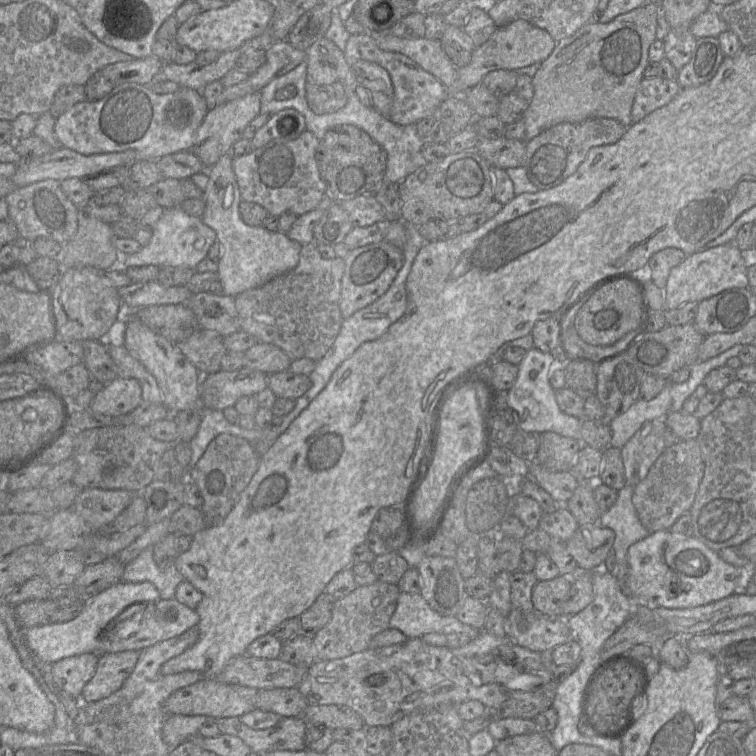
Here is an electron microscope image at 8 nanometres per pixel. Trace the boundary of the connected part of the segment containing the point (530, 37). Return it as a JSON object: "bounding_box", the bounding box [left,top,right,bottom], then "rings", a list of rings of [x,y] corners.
{"bounding_box":[451,19,556,95],"rings":[[[522,19],[498,27],[484,44],[474,48],[470,63],[458,68],[458,78],[452,86],[451,95],[462,95],[474,86],[481,84],[484,76],[491,71],[498,69],[516,71],[532,64],[541,64],[550,56],[556,43],[546,30]]]}

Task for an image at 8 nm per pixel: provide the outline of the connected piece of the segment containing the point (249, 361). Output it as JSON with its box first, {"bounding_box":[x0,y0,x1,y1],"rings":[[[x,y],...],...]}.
{"bounding_box":[245,343,292,375],"rings":[[[257,343],[245,352],[245,367],[268,375],[289,371],[292,360],[279,347],[268,343]]]}

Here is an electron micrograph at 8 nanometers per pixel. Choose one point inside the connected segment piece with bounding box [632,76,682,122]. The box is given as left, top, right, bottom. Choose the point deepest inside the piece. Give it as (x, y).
(655, 92)

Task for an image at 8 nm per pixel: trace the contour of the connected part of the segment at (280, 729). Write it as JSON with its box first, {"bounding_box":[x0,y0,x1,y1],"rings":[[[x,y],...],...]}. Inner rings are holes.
{"bounding_box":[216,717,307,753],"rings":[[[240,717],[216,719],[221,734],[240,738],[253,753],[301,751],[306,748],[307,722],[302,717],[283,717],[275,726],[252,729]]]}

